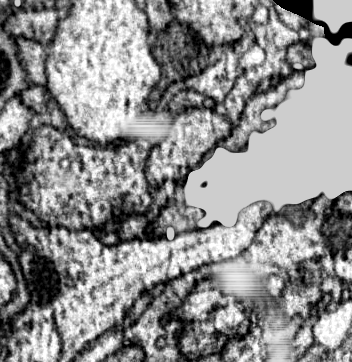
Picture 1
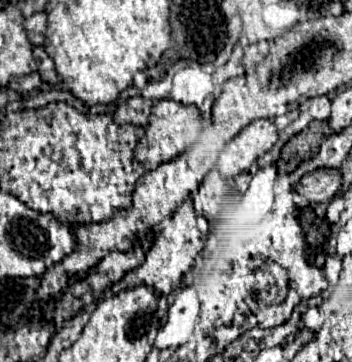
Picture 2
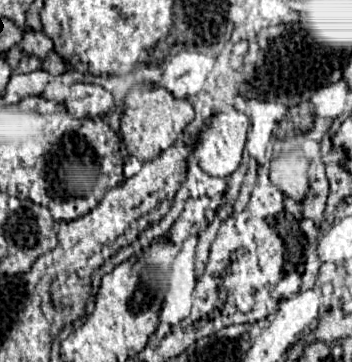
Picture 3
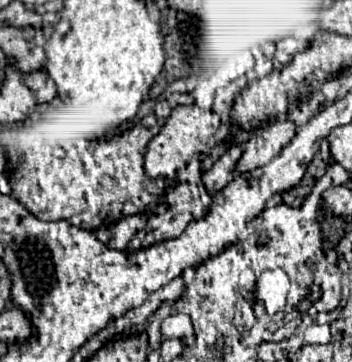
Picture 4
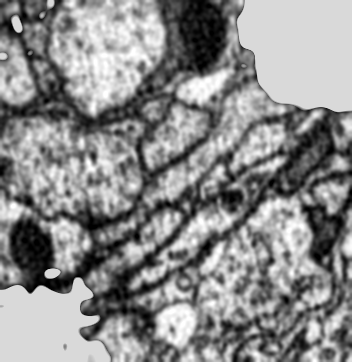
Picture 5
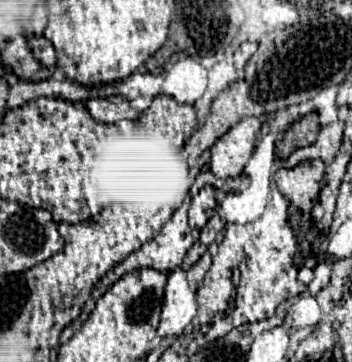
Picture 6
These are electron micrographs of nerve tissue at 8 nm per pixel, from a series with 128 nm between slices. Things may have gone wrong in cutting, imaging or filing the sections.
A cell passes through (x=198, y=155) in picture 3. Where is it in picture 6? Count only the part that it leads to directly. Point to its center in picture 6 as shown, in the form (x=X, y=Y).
(x=232, y=154)

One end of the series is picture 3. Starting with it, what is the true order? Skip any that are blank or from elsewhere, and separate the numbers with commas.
3, 6, 2, 5, 4, 1

